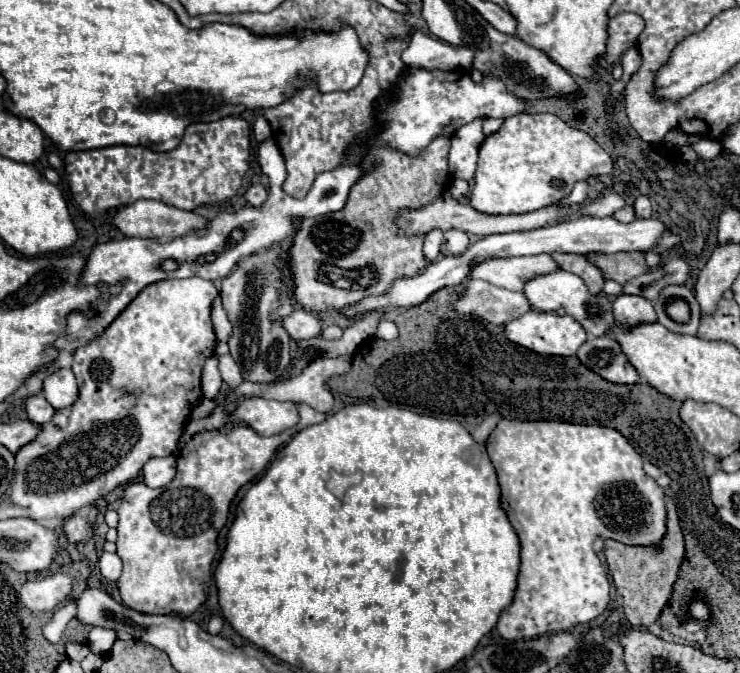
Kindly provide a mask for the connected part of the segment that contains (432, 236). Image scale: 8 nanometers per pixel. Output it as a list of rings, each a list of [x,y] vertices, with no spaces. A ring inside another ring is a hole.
[[[432,230],[432,232],[424,238],[424,258],[426,258],[428,264],[438,258],[440,244],[442,244],[442,230]]]

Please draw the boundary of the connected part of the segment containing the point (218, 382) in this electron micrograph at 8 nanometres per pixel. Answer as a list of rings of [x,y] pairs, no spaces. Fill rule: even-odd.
[[[210,356],[202,370],[202,392],[206,398],[214,398],[222,386],[222,376],[218,370],[218,356]]]

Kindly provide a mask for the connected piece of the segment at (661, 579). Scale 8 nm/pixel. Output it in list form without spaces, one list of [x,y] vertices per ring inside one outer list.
[[[668,502],[668,534],[660,550],[648,550],[642,546],[624,546],[616,540],[604,540],[604,554],[608,570],[616,592],[620,596],[620,608],[626,616],[626,622],[632,626],[650,626],[658,618],[662,606],[672,594],[672,584],[678,574],[678,566],[684,558],[684,538],[678,524],[678,514],[674,502]]]

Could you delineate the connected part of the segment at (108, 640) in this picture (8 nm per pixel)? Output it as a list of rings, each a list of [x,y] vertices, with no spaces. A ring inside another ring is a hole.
[[[92,628],[90,632],[90,638],[88,638],[88,644],[92,648],[92,652],[104,656],[110,648],[112,648],[112,642],[114,642],[114,634],[110,630],[100,630],[100,628]]]

